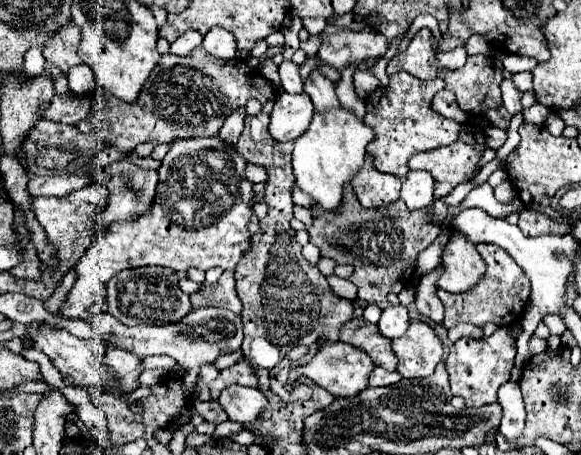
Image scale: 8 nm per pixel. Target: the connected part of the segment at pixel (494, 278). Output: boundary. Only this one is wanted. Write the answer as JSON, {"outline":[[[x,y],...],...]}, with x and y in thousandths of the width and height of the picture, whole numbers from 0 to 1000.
{"outline":[[[826,534],[826,538],[819,538],[819,547],[826,552],[826,560],[836,569],[836,582],[840,582],[840,596],[830,609],[830,622],[823,622],[823,631],[816,631],[816,640],[799,640],[799,644],[771,644],[764,635],[754,635],[754,653],[761,657],[761,666],[768,675],[764,719],[771,719],[771,723],[781,719],[788,705],[826,714],[826,719],[833,719],[836,710],[874,714],[885,701],[895,701],[895,692],[902,688],[905,657],[912,648],[912,622],[905,622],[905,609],[898,604],[895,587],[861,543]]]}

